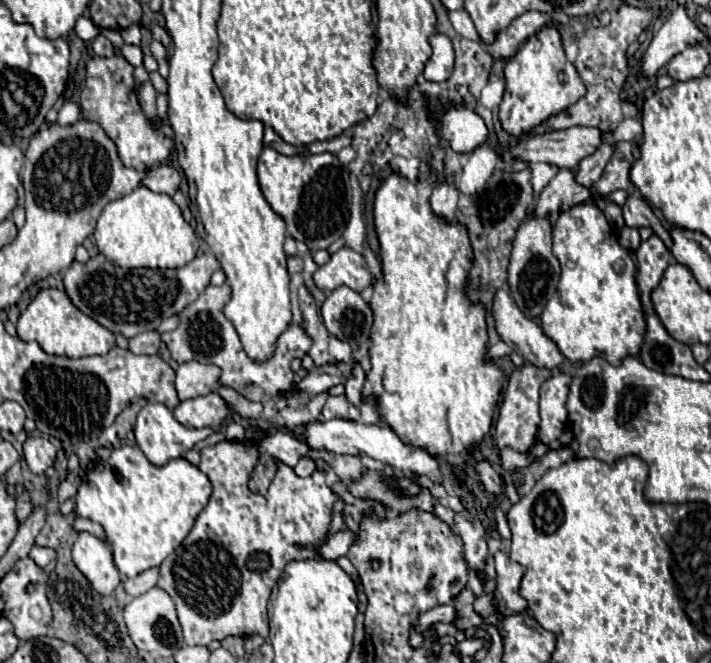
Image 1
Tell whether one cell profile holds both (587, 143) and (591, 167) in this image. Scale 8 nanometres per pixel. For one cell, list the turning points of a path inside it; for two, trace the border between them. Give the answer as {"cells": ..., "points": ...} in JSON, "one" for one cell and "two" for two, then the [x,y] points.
{"cells":"two","points":[[575,171],[583,159],[594,155],[594,152],[597,152],[597,149],[604,143],[604,130]]}

